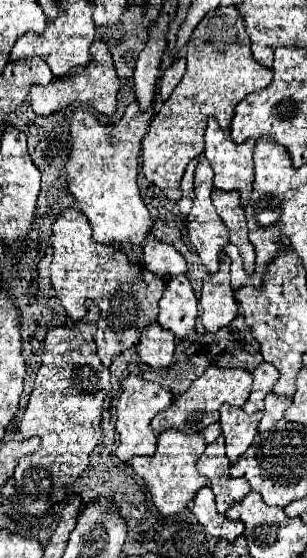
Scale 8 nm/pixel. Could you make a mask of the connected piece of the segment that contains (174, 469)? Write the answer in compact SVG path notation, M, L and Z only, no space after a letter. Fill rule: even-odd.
M170 429L162 435L158 435L158 449L154 457L134 457L132 467L136 475L140 475L152 493L152 503L162 515L176 515L180 513L188 501L196 497L196 493L208 483L198 471L196 471L196 461L204 453L206 443L200 433L186 435L178 433L176 429Z

